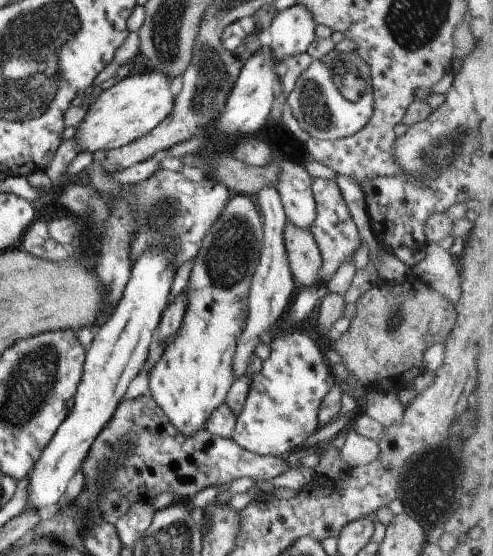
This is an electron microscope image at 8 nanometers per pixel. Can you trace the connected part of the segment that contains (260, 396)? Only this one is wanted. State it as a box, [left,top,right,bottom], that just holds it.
[231,329,334,456]

